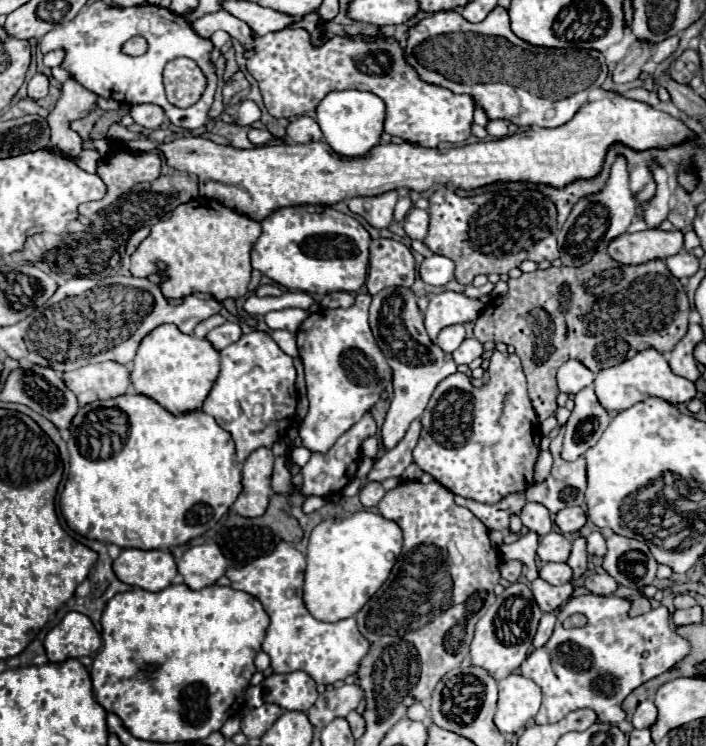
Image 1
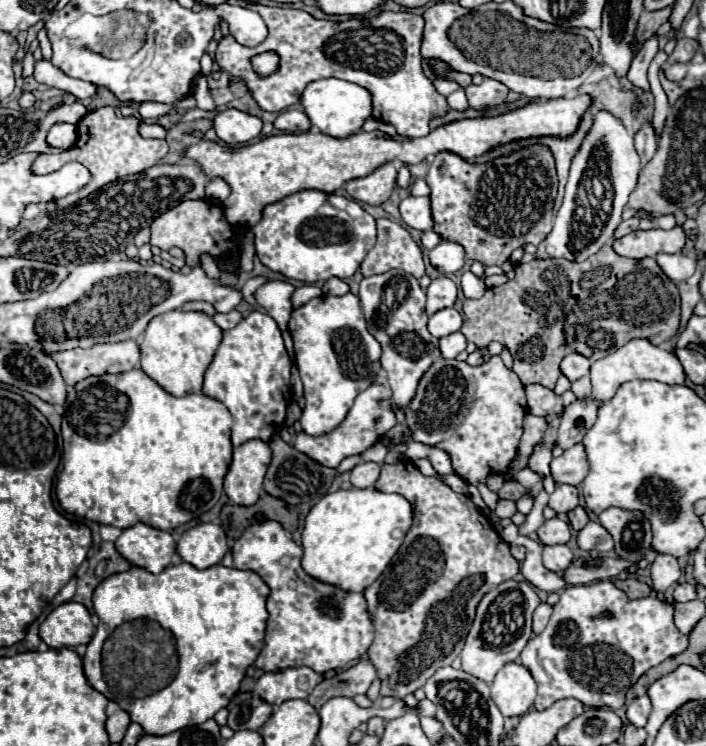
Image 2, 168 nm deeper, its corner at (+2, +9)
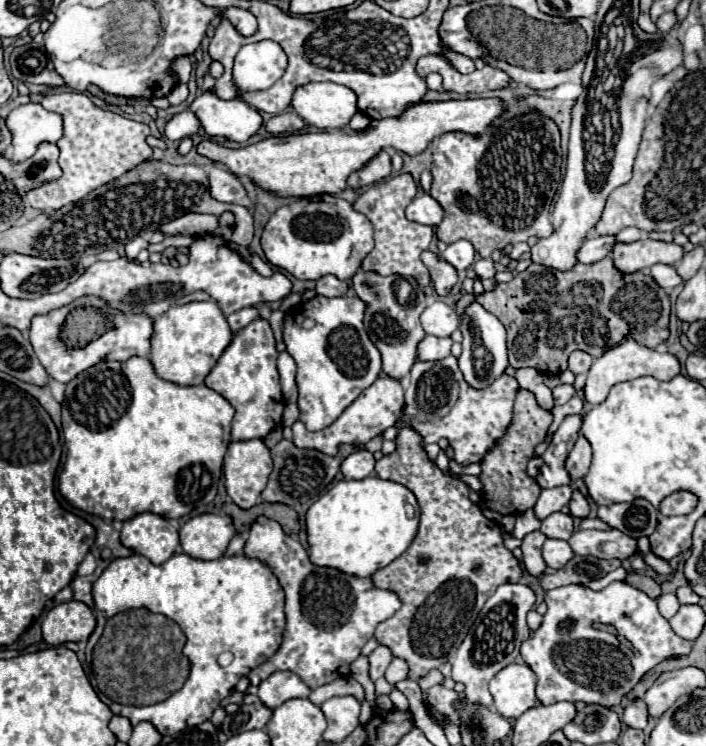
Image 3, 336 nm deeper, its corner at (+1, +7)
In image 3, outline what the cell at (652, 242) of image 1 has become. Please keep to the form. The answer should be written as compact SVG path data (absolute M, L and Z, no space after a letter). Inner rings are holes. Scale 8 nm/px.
M635 241L635 243L617 243L611 251L613 265L619 273L635 273L653 267L655 263L675 265L683 257L683 247L677 243L663 243L663 241Z

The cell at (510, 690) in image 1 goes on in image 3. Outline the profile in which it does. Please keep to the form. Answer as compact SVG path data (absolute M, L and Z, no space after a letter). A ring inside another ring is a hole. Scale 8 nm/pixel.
M507 665L489 683L489 691L495 699L495 709L505 719L517 719L527 709L537 705L535 697L537 677L529 665Z

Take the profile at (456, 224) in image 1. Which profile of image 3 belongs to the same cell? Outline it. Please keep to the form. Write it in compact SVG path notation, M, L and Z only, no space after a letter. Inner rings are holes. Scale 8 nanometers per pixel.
M537 91L507 101L505 113L499 115L481 135L449 131L437 139L437 149L433 151L431 161L433 185L429 193L445 209L445 217L435 233L447 245L467 239L473 243L475 251L487 259L495 249L503 249L507 243L527 241L533 235L549 237L553 233L551 203L561 181L561 133L551 117L537 111L533 93Z

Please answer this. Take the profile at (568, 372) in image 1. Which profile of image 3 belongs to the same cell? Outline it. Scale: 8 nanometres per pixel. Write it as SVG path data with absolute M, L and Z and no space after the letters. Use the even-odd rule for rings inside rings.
M573 351L573 353L569 355L569 369L571 369L575 375L587 373L589 367L591 367L591 363L593 363L593 357L591 357L589 353L585 353L585 351Z

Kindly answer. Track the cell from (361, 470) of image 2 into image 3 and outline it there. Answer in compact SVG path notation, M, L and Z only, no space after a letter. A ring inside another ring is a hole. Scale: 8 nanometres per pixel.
M359 449L343 459L341 473L345 475L345 479L365 479L365 475L373 475L373 467L373 453L369 453L367 449Z

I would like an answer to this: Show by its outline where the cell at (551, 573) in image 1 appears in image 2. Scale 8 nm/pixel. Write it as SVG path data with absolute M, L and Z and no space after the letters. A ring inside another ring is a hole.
M552 545L544 547L544 567L556 573L562 573L572 563L572 551L566 545Z

